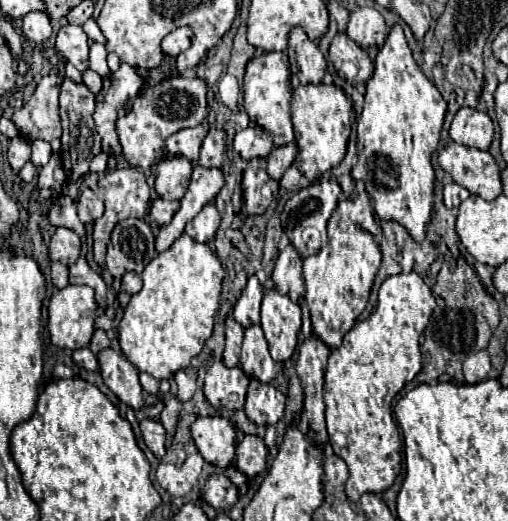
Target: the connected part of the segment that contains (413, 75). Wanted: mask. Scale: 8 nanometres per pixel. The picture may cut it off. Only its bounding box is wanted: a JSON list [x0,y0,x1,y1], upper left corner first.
[353,25,447,241]

